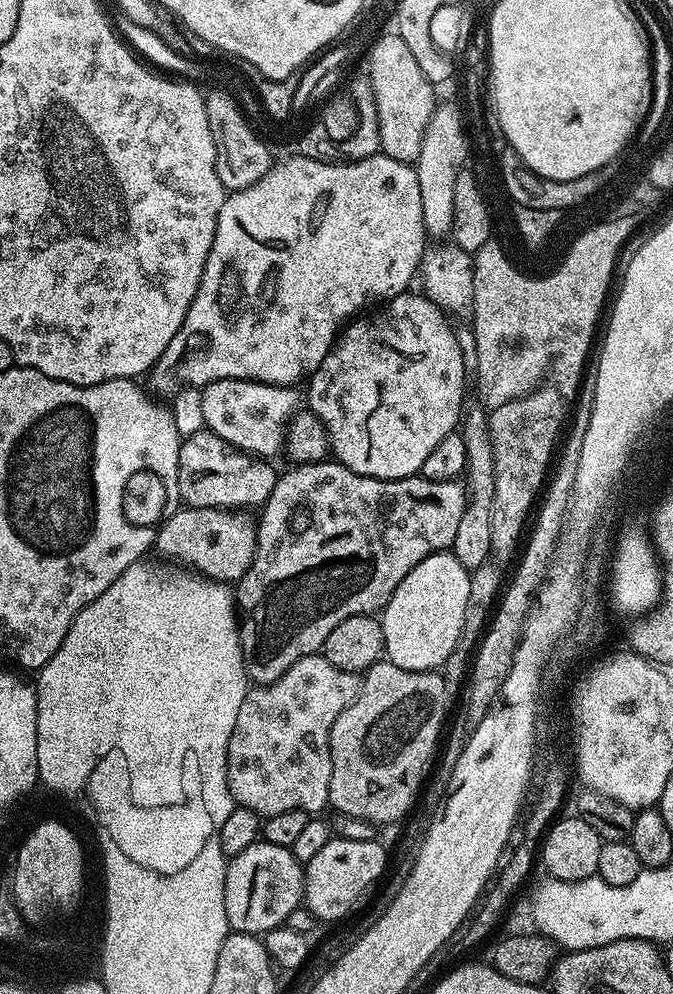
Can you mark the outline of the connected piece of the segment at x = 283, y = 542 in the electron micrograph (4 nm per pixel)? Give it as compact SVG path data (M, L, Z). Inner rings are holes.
M325 458L313 464L298 464L289 467L289 472L281 471L276 478L276 485L268 501L262 505L256 526L256 553L254 562L250 562L250 570L238 581L234 588L234 599L238 609L238 623L240 626L240 645L244 655L244 669L248 672L249 681L253 685L273 684L294 662L307 656L317 655L323 649L326 638L330 638L330 630L338 626L338 622L346 622L346 618L355 616L370 616L379 613L388 605L388 599L398 590L398 582L418 566L418 562L425 560L430 554L451 549L454 534L458 531L458 521L468 504L468 493L463 483L456 480L427 480L419 474L398 478L397 480L383 480L370 478L350 470L347 466L332 458Z

